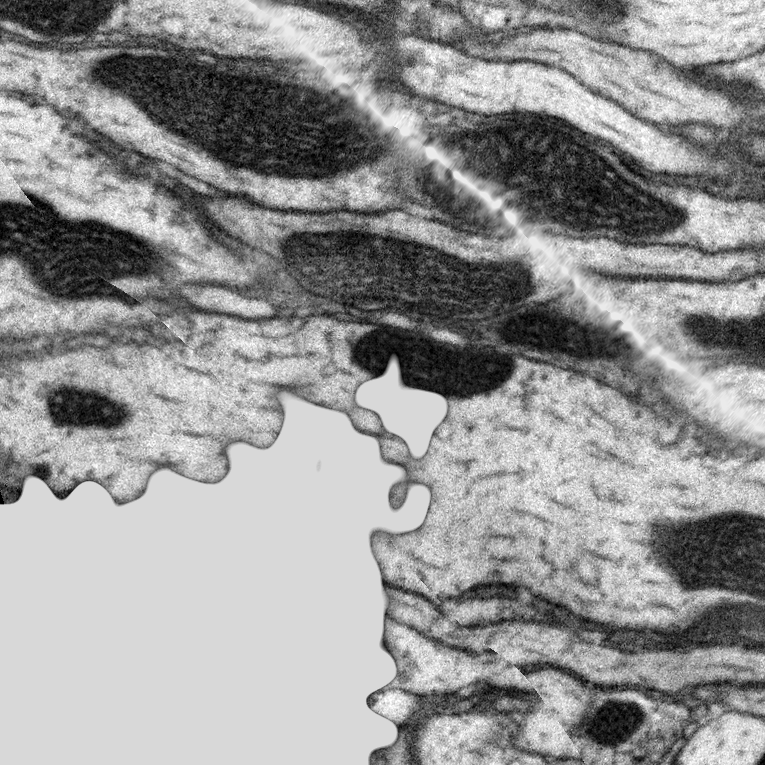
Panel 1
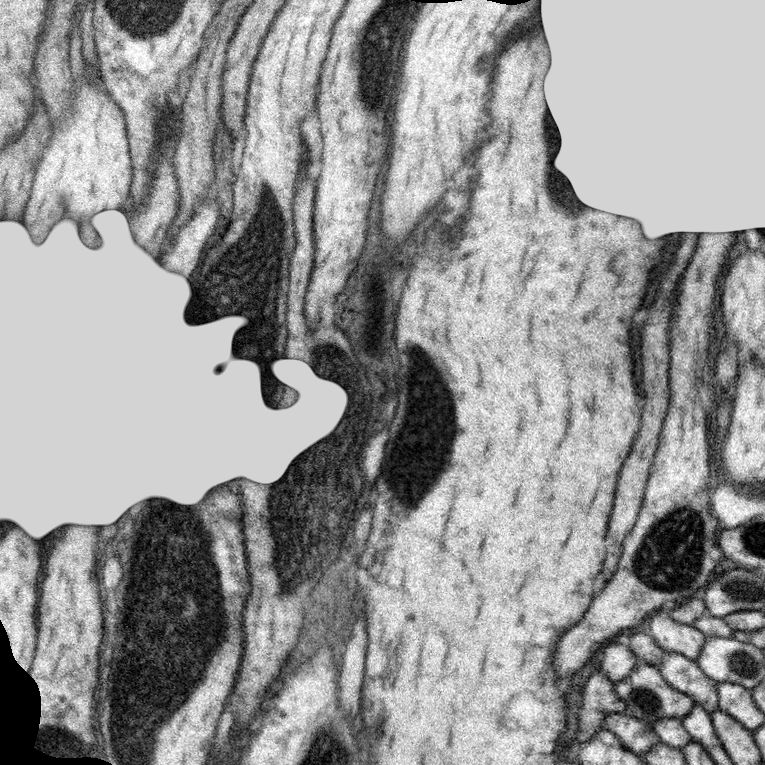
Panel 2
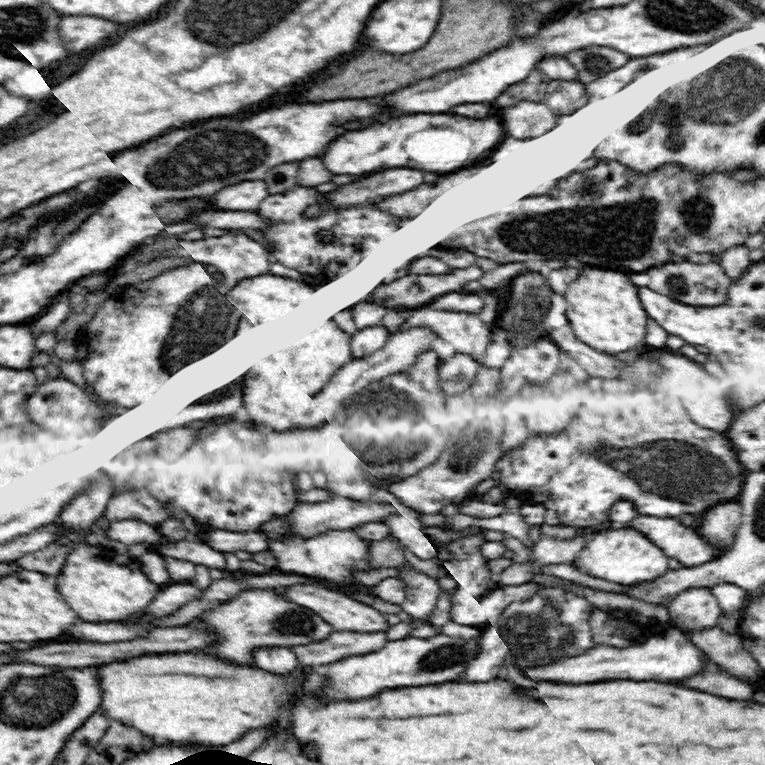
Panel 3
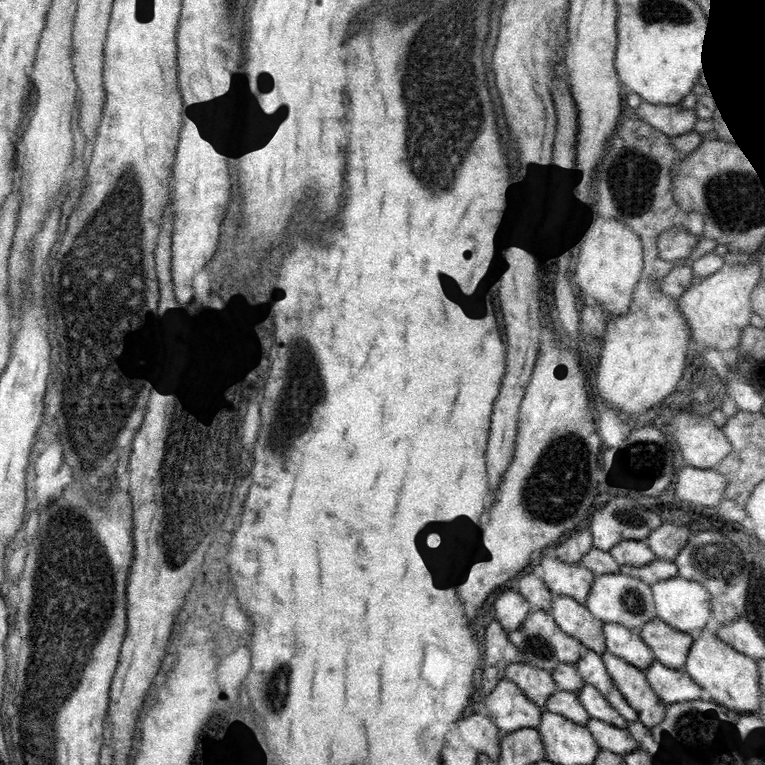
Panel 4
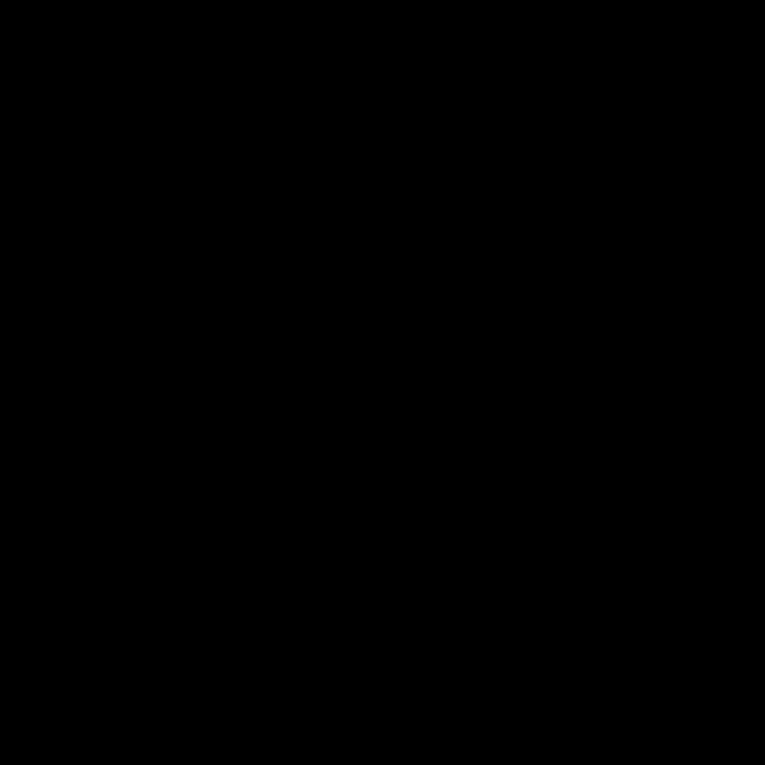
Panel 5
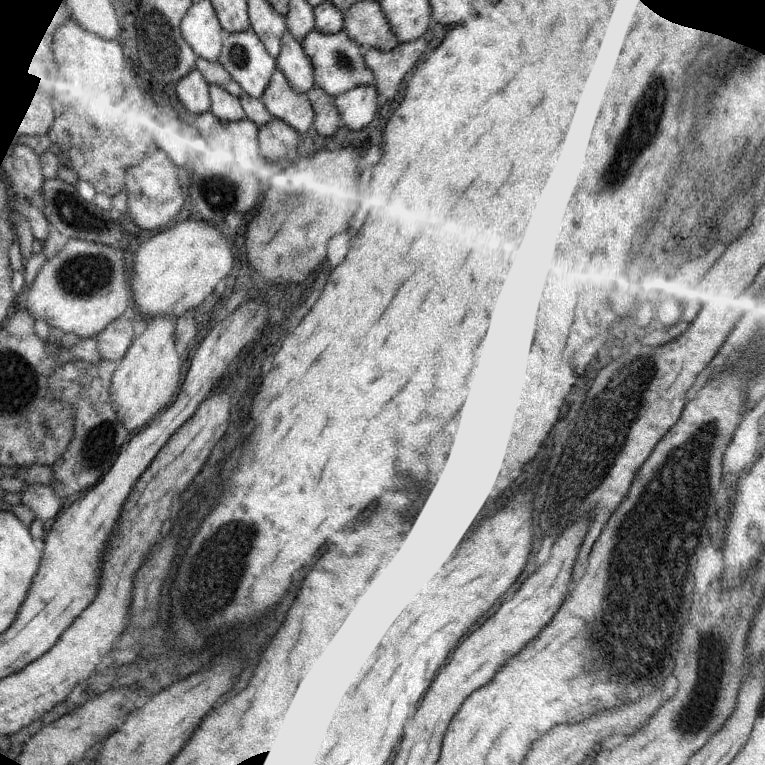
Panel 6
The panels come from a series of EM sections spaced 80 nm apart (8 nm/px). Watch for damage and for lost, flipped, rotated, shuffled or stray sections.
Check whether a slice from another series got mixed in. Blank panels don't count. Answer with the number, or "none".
3

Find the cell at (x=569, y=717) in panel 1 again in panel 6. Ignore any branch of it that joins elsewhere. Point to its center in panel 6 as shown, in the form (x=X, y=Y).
(x=146, y=380)

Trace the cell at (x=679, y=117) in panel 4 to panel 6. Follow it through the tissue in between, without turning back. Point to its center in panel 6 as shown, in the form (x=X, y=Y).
(x=41, y=497)

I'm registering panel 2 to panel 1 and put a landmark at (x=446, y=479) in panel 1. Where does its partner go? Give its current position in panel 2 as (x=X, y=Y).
(x=542, y=414)

